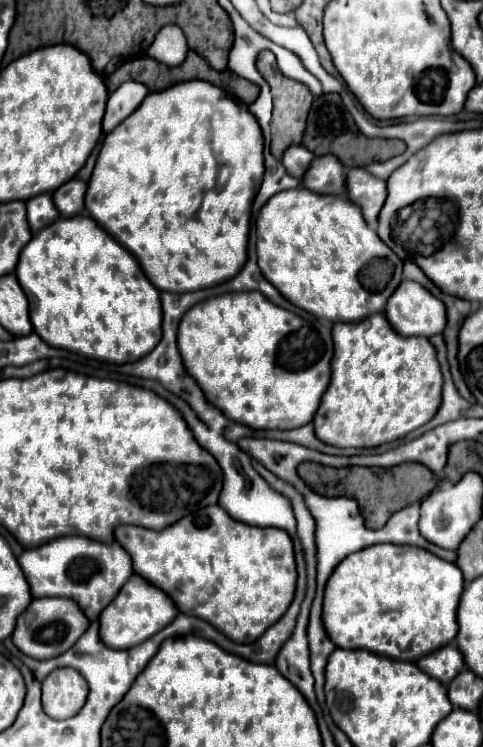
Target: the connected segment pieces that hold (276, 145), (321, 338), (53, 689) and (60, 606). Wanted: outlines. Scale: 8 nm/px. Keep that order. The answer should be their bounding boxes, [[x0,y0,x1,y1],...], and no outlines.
[[257,51,313,157],[177,291,333,429],[41,667,89,719],[11,597,89,659]]

